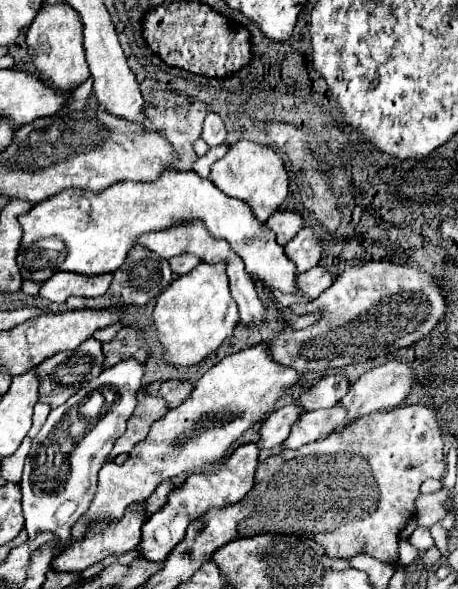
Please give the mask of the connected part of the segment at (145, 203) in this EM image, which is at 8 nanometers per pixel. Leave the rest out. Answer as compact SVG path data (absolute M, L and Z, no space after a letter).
M168 170L150 184L116 182L100 194L64 190L62 194L54 194L52 198L34 204L30 212L20 216L24 238L18 252L18 266L22 278L40 282L60 270L78 274L114 272L124 264L124 258L140 234L168 230L194 220L200 220L214 238L222 238L232 246L232 250L244 260L246 274L258 280L272 302L276 298L270 290L300 294L300 288L296 286L296 266L292 266L292 260L284 254L284 248L278 246L268 226L256 222L248 202L228 198L210 178L178 170Z

